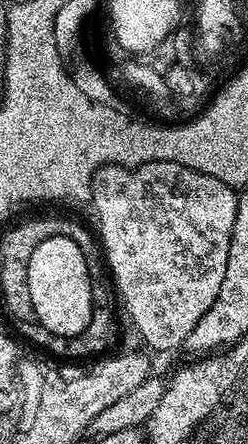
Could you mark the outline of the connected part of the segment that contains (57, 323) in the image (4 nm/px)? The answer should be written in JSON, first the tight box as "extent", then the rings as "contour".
{"extent":[27,235,96,340],"contour":[[[56,235],[38,244],[28,263],[27,280],[34,317],[41,329],[43,326],[48,333],[55,334],[58,340],[65,340],[75,338],[84,332],[84,328],[88,328],[88,320],[92,320],[96,303],[96,286],[84,260],[84,252],[80,252],[75,241]]]}

